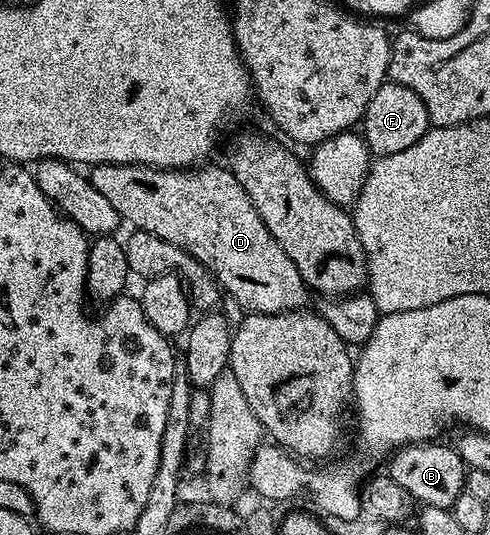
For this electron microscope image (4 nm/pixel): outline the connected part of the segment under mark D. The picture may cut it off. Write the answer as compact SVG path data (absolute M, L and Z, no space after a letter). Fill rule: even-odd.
M100 164L89 167L88 177L92 188L108 199L116 208L119 219L134 230L152 232L168 244L176 244L185 254L191 254L195 262L206 267L215 282L251 314L283 314L285 310L301 310L307 305L308 287L296 264L288 260L288 252L276 244L272 232L260 220L260 212L248 200L248 192L240 188L236 176L225 165L202 164L197 168L184 170L158 170L154 166L133 166L132 164Z

